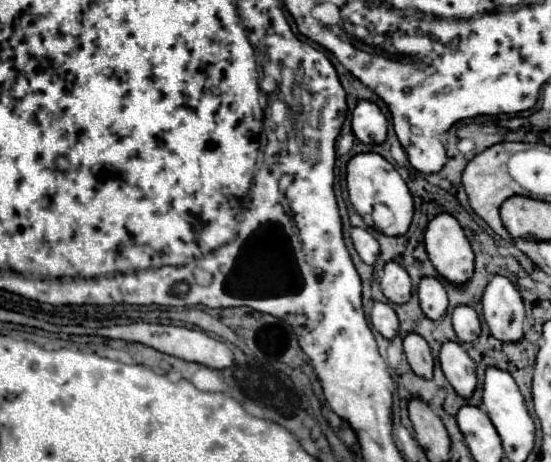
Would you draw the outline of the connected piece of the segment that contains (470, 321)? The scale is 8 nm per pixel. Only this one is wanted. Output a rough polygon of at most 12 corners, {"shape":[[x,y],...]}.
{"shape":[[456,306],[452,324],[462,342],[474,342],[480,320],[472,306]]}

